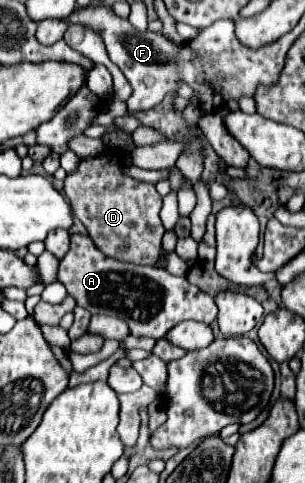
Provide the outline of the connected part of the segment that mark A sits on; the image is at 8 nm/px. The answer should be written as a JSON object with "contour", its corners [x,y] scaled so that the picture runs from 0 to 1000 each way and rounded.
{"contour":[[[282,484],[236,489],[230,518],[197,538],[190,584],[203,584],[223,600],[223,609],[249,617],[256,634],[295,642],[302,650],[348,650],[348,654],[380,654],[380,658],[407,663],[420,671],[433,696],[492,696],[492,700],[518,704],[518,700],[538,700],[551,692],[551,683],[564,683],[564,675],[577,675],[597,663],[656,663],[656,667],[689,671],[715,650],[702,617],[669,609],[643,592],[630,592],[603,571],[551,567],[544,559],[511,555],[511,551],[459,551],[459,547],[420,547],[420,542],[407,547],[393,538],[354,534],[334,518],[321,518],[308,509],[302,493],[289,493]]]}

